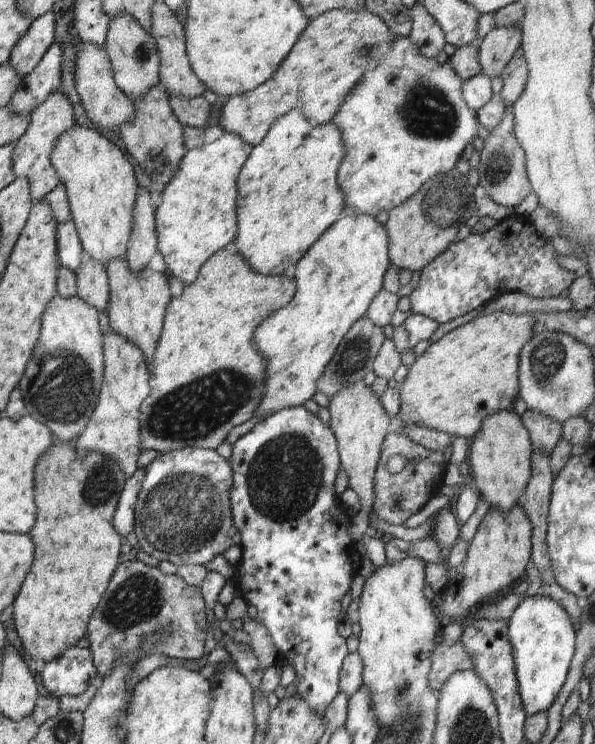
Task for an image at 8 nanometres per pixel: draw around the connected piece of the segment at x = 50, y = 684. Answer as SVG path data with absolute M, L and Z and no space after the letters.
M69 646L53 661L44 663L40 678L53 696L81 695L98 679L93 656L84 646Z

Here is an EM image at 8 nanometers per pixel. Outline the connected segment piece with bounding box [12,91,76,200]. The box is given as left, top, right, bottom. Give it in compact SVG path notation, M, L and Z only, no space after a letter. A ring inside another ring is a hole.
M54 91L48 98L29 114L26 132L15 142L12 170L16 178L26 178L30 185L32 200L41 200L53 188L61 184L61 178L53 167L49 154L57 138L76 125L74 107L69 98L60 91Z

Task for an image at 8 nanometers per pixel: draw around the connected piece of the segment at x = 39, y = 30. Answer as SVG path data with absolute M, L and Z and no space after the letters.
M52 11L35 18L11 50L8 64L24 78L29 75L55 42L55 16Z

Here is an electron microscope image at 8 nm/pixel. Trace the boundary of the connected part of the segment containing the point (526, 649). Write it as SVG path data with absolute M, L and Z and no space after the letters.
M540 593L522 598L508 621L510 644L524 710L528 715L546 712L565 683L575 653L576 628L559 602Z

